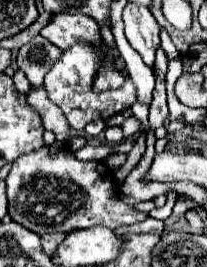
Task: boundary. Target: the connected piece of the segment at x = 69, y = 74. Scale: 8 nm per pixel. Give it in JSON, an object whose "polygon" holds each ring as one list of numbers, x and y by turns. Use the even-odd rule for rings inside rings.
{"polygon":[[78,42,78,44,70,46,62,54,62,58,58,58,58,62,54,62,52,70,46,74,44,88,48,92,48,98,62,108,64,116,68,118,68,122,70,122,70,126,74,130,84,130,84,126,88,122,96,120,96,118,108,120,114,114,120,114,122,110,130,108,136,102,136,88,132,84,132,78,124,68,120,68,116,64,116,56,114,56,114,52,112,52,112,48,108,44,94,46,94,44,88,44,88,42],[108,62,114,66,114,70,124,74,126,80,124,80,124,84,120,88,104,90,104,92,98,94,98,92,94,92,94,78,96,78,98,70]]}

